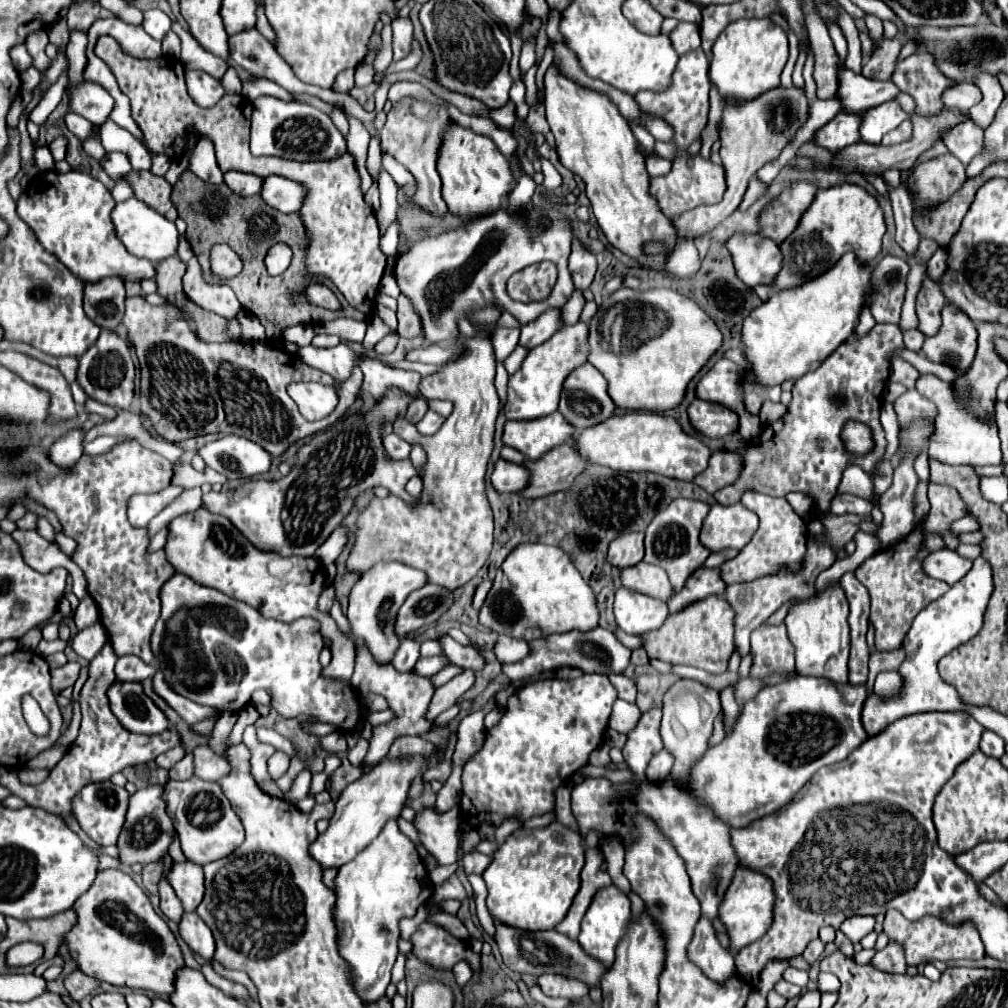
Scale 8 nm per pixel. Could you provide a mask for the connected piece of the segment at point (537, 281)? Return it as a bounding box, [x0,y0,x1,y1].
[508,261,558,303]

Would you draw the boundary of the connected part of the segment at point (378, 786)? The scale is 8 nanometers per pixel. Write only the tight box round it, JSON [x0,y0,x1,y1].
[310,747,444,869]

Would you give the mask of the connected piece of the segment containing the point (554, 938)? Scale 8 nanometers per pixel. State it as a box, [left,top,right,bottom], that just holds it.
[496,921,606,989]

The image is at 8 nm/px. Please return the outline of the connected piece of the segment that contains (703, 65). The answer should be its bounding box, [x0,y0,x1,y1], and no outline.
[634,49,710,149]

